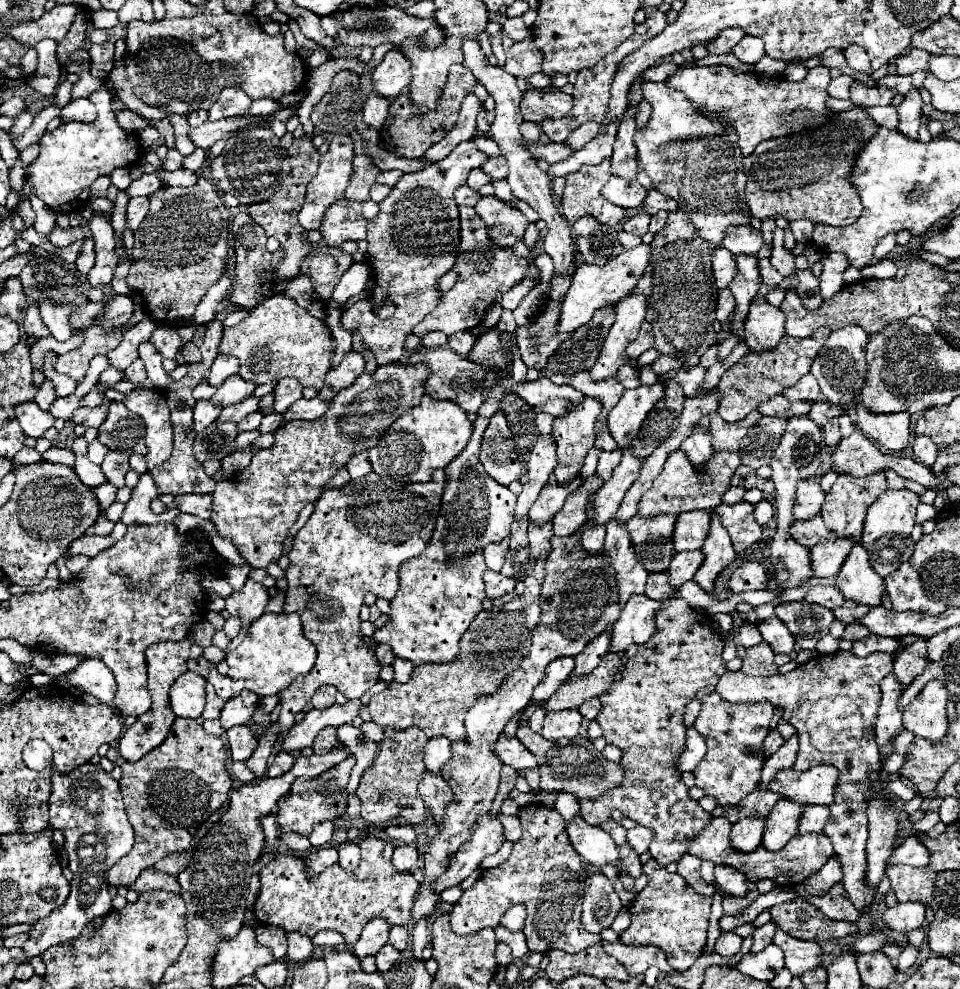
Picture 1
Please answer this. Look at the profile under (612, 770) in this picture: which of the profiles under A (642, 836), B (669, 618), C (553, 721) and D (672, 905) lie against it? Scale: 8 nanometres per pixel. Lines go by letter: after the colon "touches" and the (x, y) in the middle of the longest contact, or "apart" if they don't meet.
A: apart
B: touches (609, 788)
C: touches (566, 738)
D: apart

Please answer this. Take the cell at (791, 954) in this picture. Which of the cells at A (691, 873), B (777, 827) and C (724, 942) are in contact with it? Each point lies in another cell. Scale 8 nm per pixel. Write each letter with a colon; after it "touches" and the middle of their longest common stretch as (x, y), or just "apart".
A: apart
B: apart
C: apart

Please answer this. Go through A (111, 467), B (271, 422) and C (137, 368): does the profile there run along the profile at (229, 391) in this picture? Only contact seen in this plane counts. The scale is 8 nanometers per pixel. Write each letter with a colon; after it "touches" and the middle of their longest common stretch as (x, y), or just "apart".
A: apart
B: apart
C: apart

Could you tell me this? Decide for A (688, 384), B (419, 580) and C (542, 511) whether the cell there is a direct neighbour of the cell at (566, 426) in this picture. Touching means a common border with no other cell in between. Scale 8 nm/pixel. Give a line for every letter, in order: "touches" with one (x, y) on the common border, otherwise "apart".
A: apart
B: touches (571, 408)
C: touches (565, 483)

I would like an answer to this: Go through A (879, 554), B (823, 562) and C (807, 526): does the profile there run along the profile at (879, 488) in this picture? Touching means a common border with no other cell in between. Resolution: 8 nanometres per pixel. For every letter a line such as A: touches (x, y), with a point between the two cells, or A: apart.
A: touches (867, 512)
B: touches (848, 536)
C: touches (827, 525)

